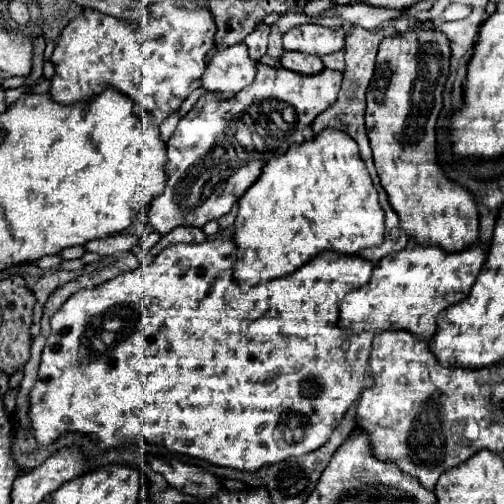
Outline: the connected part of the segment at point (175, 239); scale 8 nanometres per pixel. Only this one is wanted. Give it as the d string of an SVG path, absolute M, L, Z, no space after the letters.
M180 226L180 228L174 228L172 232L164 234L160 238L160 242L156 244L156 248L160 252L160 250L172 246L172 244L192 244L192 242L204 242L204 240L206 240L206 234L202 232L202 228L184 228L184 226Z

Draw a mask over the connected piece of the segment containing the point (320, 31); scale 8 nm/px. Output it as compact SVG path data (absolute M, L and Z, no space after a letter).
M302 24L284 34L284 48L324 56L342 50L344 36L346 36L344 28L332 30L320 24Z

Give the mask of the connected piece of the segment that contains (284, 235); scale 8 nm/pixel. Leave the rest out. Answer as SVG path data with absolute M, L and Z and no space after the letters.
M326 128L312 140L292 144L286 154L274 156L264 164L260 178L238 200L238 216L234 226L234 242L238 246L234 278L246 290L254 284L292 274L322 250L356 254L368 246L382 244L384 210L378 202L378 192L360 156L356 140L350 140L344 130Z

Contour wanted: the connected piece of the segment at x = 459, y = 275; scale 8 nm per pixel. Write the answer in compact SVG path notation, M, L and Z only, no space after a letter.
M480 240L460 252L444 252L440 246L416 244L392 256L384 256L376 264L370 282L342 298L338 322L348 332L404 328L420 338L434 336L438 312L468 296L486 256L488 250Z

